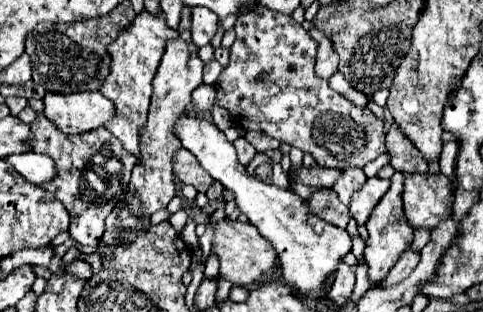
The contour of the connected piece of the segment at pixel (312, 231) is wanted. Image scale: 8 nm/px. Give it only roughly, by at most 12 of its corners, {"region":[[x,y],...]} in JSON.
{"region":[[185,112],[175,134],[271,242],[301,294],[351,251],[347,230],[291,190],[255,180],[213,122]]}

